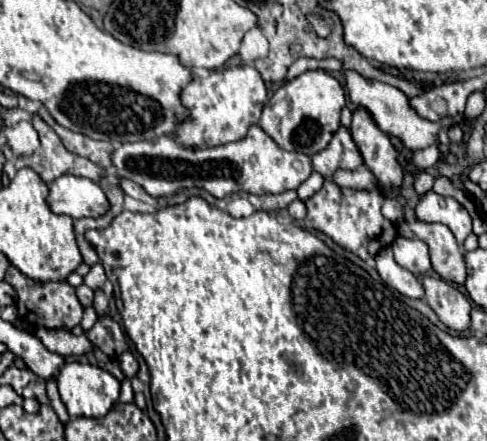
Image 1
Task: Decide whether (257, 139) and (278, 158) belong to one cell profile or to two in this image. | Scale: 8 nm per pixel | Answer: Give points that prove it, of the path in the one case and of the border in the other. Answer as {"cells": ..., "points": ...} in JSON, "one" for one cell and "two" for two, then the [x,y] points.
{"cells":"one","points":[[272,154]]}

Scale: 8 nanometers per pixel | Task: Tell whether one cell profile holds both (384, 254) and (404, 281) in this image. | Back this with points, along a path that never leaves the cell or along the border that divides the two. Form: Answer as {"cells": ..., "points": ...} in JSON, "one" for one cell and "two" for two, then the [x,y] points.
{"cells":"one","points":[[393,270]]}

